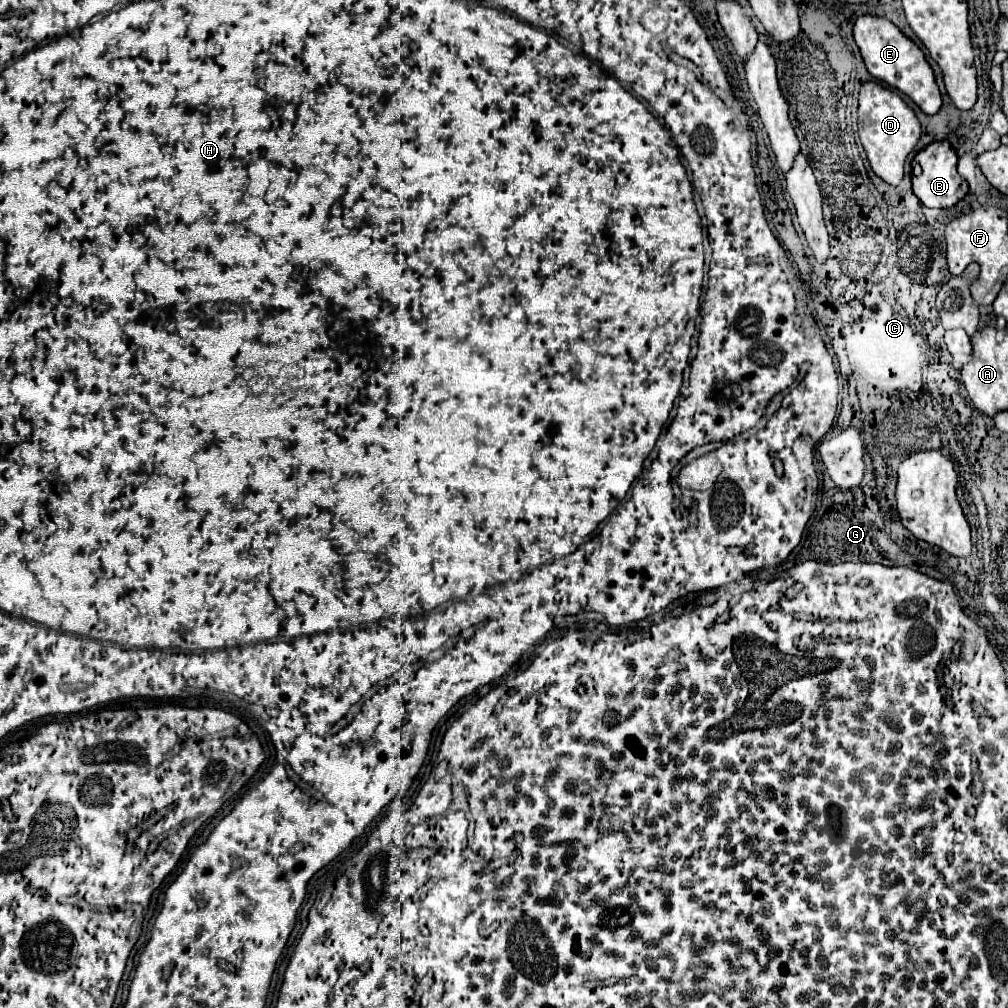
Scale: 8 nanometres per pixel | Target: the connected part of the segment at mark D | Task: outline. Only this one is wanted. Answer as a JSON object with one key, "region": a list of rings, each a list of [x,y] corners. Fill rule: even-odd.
{"region":[[[870,80],[862,84],[858,96],[858,124],[860,124],[860,142],[866,150],[872,172],[890,186],[898,186],[904,176],[906,156],[920,140],[920,122],[914,110],[890,88],[884,88],[880,82]]]}

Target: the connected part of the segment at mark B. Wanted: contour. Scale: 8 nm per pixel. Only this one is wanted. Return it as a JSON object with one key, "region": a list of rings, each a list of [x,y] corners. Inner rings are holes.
{"region":[[[932,142],[924,146],[916,154],[916,164],[922,168],[920,176],[912,176],[912,190],[920,198],[920,202],[928,208],[950,208],[958,200],[962,200],[968,194],[968,182],[958,174],[956,170],[956,150],[950,146],[950,142]]]}

